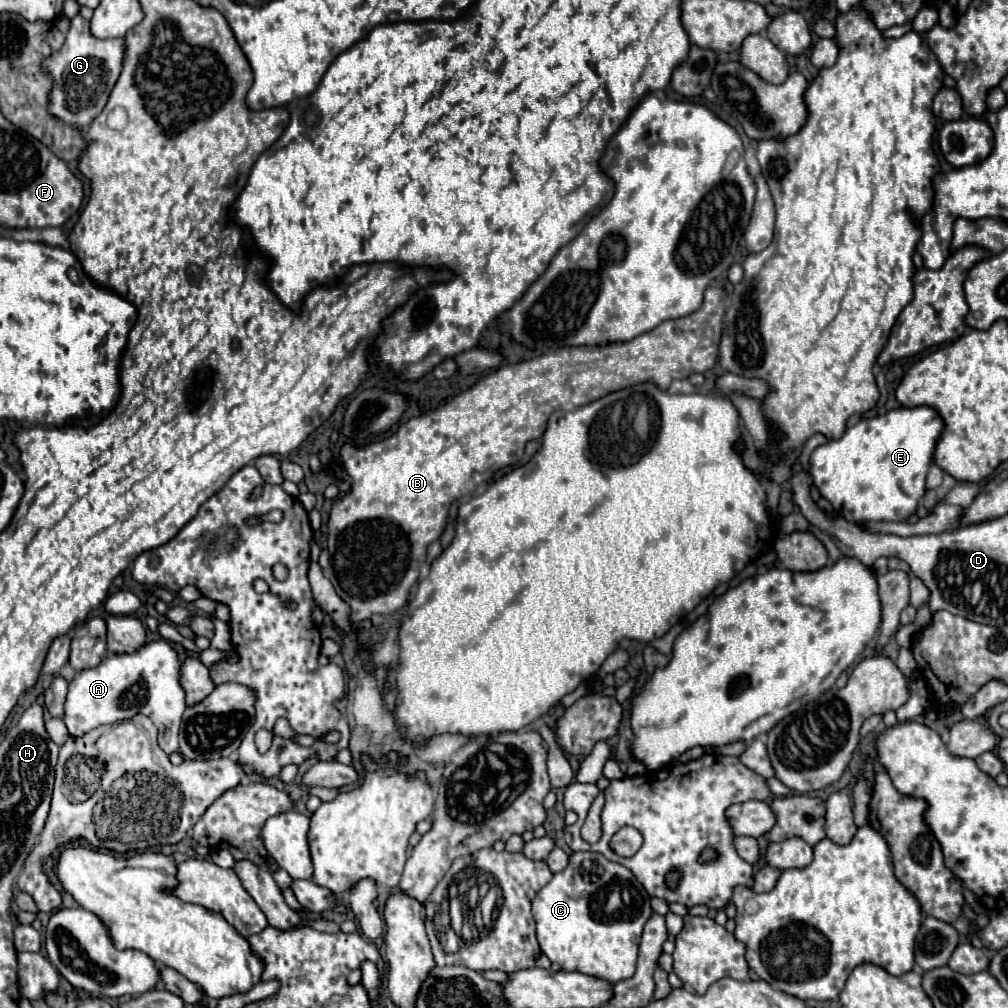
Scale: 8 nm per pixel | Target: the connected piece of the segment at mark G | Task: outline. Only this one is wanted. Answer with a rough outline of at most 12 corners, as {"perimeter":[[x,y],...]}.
{"perimeter":[[73,17],[43,61],[47,111],[83,131],[105,107],[123,39]]}

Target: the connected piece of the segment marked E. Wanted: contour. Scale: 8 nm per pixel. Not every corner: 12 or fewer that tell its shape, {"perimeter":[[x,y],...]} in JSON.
{"perimeter":[[861,419],[809,475],[851,523],[907,521],[943,421]]}

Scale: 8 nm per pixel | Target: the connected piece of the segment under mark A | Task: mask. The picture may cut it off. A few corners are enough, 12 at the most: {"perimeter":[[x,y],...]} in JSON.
{"perimeter":[[163,639],[69,683],[69,735],[137,713],[177,751],[179,659]]}

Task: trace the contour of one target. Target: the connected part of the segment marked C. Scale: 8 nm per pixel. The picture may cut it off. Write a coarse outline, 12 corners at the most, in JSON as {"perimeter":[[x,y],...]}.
{"perimeter":[[573,851],[535,895],[551,963],[607,983],[633,977],[649,897],[591,915],[593,895],[635,877]]}

